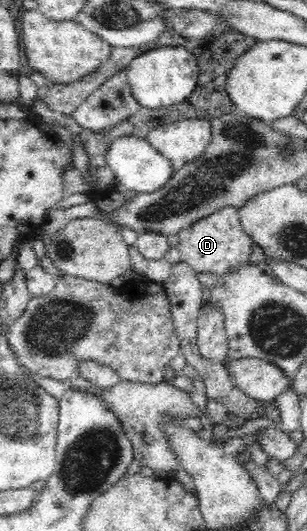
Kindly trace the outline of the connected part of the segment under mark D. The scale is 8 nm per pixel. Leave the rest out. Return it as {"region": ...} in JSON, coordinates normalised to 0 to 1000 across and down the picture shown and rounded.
{"region":[[[726,390],[580,437],[577,467],[590,488],[625,501],[635,512],[691,510],[707,520],[811,490],[827,452],[795,435],[782,420],[782,395],[772,390]]]}

